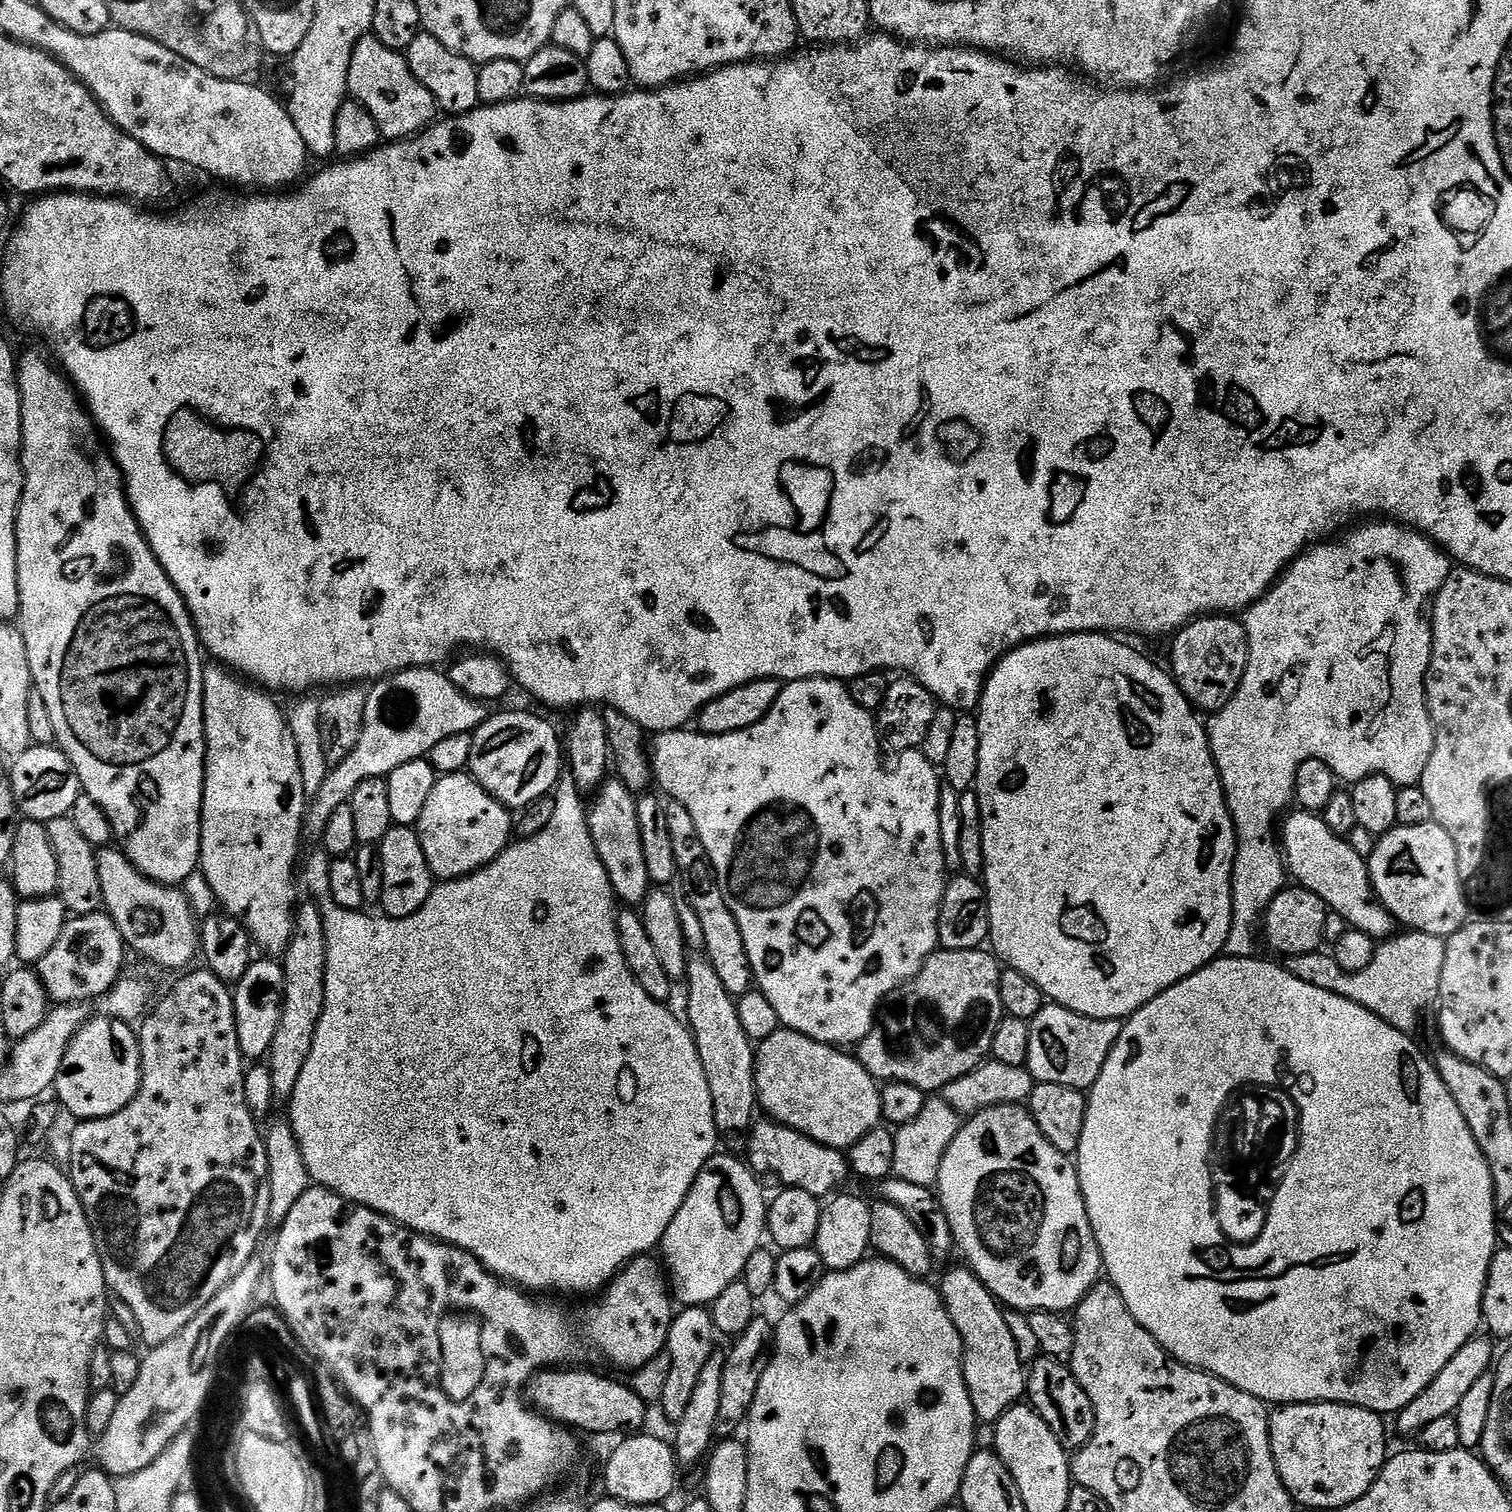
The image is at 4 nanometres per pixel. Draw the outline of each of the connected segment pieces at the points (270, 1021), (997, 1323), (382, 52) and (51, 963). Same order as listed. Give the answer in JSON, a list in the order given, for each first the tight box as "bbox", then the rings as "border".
[{"bbox":[234,959,284,1062],"border":[[[253,959],[239,983],[234,986],[234,1010],[238,1026],[238,1046],[242,1050],[245,1061],[260,1062],[268,1055],[274,1034],[282,1019],[284,1002],[284,965],[279,959]]]},{"bbox":[938,1266,1028,1424],"border":[[[967,1266],[950,1269],[945,1274],[944,1281],[938,1284],[938,1291],[950,1314],[950,1322],[954,1322],[954,1326],[962,1338],[964,1377],[966,1386],[970,1390],[970,1402],[976,1411],[976,1419],[980,1424],[995,1424],[1002,1418],[1002,1414],[1006,1414],[1006,1410],[1010,1410],[1025,1399],[1028,1387],[1026,1364],[1018,1358],[1017,1343],[1014,1342],[1014,1337],[1010,1334],[1009,1327],[1006,1326],[1005,1309],[1000,1301],[993,1296],[991,1290]]]},{"bbox":[348,35,438,142],"border":[[[366,35],[354,46],[354,54],[350,58],[350,74],[348,75],[348,90],[351,99],[357,100],[370,114],[374,114],[374,122],[378,122],[378,130],[385,141],[395,142],[420,135],[437,119],[438,109],[434,94],[414,78],[407,59],[397,49],[386,46],[374,35]]]},{"bbox":[38,910,126,1004],"border":[[[101,910],[85,916],[72,916],[64,925],[61,937],[55,942],[54,948],[40,961],[38,975],[40,983],[48,992],[49,1001],[56,1004],[84,1004],[93,1000],[99,1001],[121,979],[124,968],[124,952],[126,945],[116,923]]]}]

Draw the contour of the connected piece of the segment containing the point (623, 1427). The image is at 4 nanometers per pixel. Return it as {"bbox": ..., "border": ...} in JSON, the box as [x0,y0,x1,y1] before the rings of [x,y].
{"bbox":[523,1366,648,1434],"border":[[[553,1366],[536,1373],[524,1390],[523,1397],[528,1407],[534,1412],[539,1412],[547,1420],[572,1430],[581,1428],[584,1432],[628,1434],[633,1430],[643,1429],[640,1427],[648,1416],[648,1408],[644,1405],[643,1398],[630,1385],[576,1367]]]}

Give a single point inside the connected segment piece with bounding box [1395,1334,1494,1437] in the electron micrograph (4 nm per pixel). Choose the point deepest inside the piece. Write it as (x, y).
(1441, 1399)

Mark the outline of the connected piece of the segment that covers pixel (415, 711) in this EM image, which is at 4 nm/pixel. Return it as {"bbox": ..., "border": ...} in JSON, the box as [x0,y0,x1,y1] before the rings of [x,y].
{"bbox":[303,667,490,838],"border":[[[435,667],[431,668],[407,668],[401,672],[395,672],[393,676],[386,676],[382,680],[377,680],[367,689],[366,706],[364,714],[364,728],[361,730],[361,737],[358,738],[358,744],[354,746],[349,756],[340,765],[334,765],[328,769],[328,777],[326,782],[322,782],[322,786],[318,790],[318,794],[307,805],[304,813],[304,830],[303,835],[316,836],[316,838],[323,837],[326,830],[326,822],[330,822],[330,818],[334,818],[334,810],[345,807],[351,801],[354,790],[358,790],[358,786],[362,786],[364,780],[370,778],[378,778],[379,776],[387,778],[394,770],[398,770],[398,766],[406,766],[406,762],[414,762],[415,760],[423,760],[434,750],[434,746],[438,746],[438,742],[442,742],[442,738],[454,738],[454,734],[473,733],[484,720],[487,720],[490,715],[489,705],[487,703],[470,698],[466,694],[462,694],[462,690],[458,690],[458,686],[454,686],[454,682],[450,682],[450,678],[443,671],[437,670]]]}

